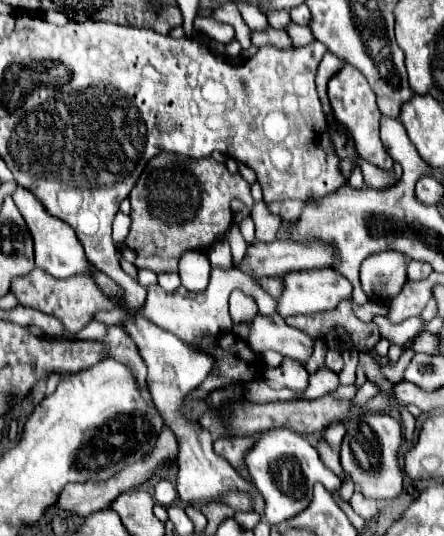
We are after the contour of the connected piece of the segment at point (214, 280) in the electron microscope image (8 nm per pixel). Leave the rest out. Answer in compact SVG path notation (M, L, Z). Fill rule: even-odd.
M212 268L210 272L210 282L208 288L202 292L188 292L184 286L178 286L174 292L164 292L158 284L148 286L148 296L146 296L146 304L140 310L148 320L152 320L154 324L158 324L160 328L176 334L180 340L184 340L186 344L198 342L204 336L218 336L224 332L232 330L232 320L228 314L228 296L230 292L238 288L248 296L254 298L258 312L260 314L272 314L276 312L276 300L270 298L270 294L266 294L252 278L246 274L240 274L240 270L232 268L232 270L220 270L220 268Z

